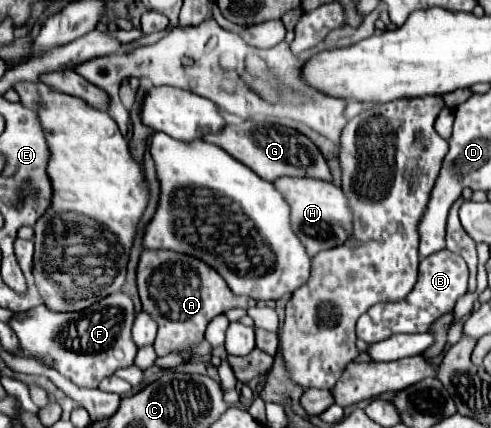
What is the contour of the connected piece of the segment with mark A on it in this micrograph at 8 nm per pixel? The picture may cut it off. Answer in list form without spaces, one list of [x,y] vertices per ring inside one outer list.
[[[150,249],[140,255],[138,291],[142,299],[142,309],[150,313],[158,323],[158,335],[154,341],[158,357],[202,341],[206,325],[216,315],[234,307],[248,309],[256,305],[252,297],[234,295],[224,277],[218,275],[212,265],[202,263],[202,259],[162,249]]]

